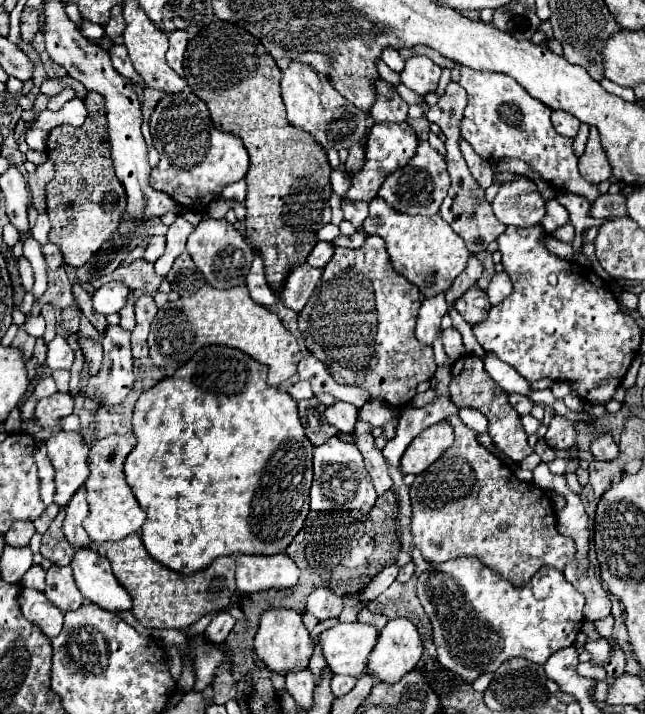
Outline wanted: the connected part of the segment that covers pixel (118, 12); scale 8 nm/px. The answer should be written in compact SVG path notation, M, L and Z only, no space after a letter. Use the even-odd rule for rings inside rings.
M115 6L111 10L111 20L105 24L105 34L111 36L115 42L121 40L121 32L125 30L125 18L123 18L123 6Z

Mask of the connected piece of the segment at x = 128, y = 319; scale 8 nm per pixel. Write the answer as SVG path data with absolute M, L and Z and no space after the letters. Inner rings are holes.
M129 294L129 302L127 302L127 306L125 306L119 314L121 314L121 322L119 322L119 326L131 332L136 326L133 294Z

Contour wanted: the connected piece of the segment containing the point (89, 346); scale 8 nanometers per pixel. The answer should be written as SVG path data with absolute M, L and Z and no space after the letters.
M77 334L77 342L83 350L83 356L85 356L85 362L89 364L89 374L95 376L95 372L101 370L101 360L103 360L103 348L99 342L93 342L89 338L83 338Z

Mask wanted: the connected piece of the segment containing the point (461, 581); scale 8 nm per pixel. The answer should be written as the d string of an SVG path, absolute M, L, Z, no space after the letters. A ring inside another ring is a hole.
M457 558L443 564L429 564L417 580L417 596L433 626L437 662L469 684L481 674L495 672L505 660L515 656L543 666L553 652L571 646L583 626L585 596L565 580L563 572L549 566L541 568L527 584L515 586L499 572L481 564L481 560Z

